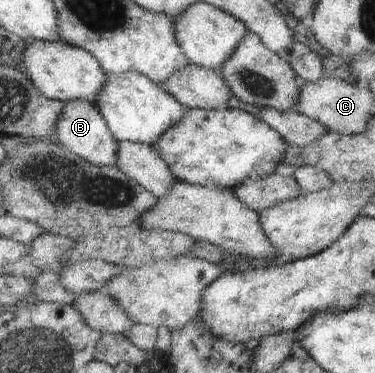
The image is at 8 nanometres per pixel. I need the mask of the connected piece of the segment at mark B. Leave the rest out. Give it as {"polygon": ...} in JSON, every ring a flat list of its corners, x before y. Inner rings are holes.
{"polygon":[[84,99,68,101,55,127,55,138,76,155,98,166,117,166,118,141,101,111,92,102]]}

